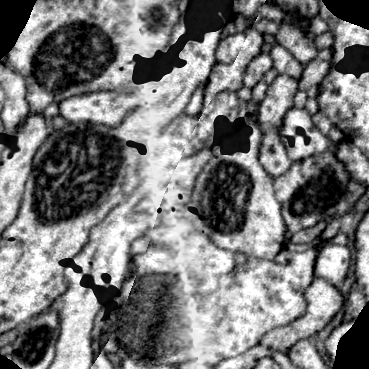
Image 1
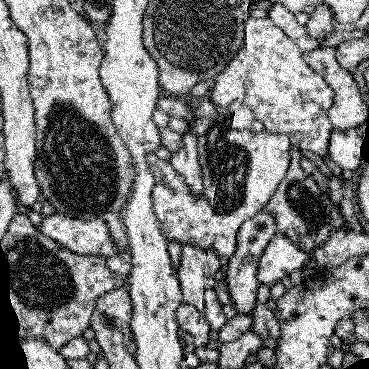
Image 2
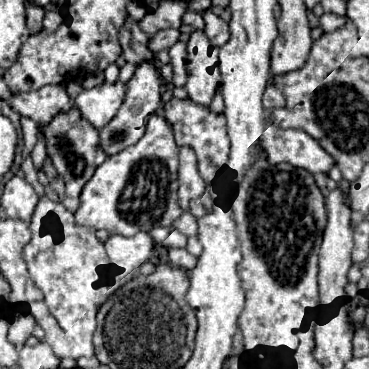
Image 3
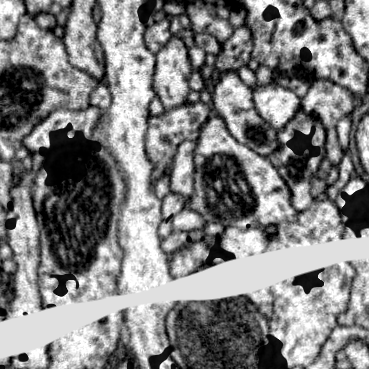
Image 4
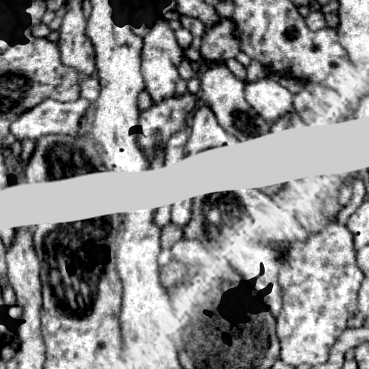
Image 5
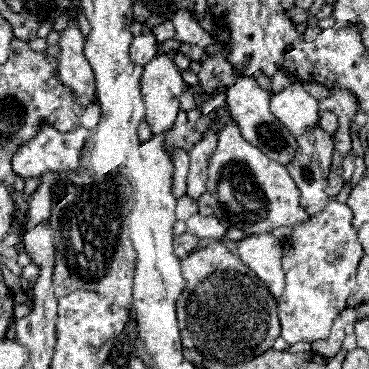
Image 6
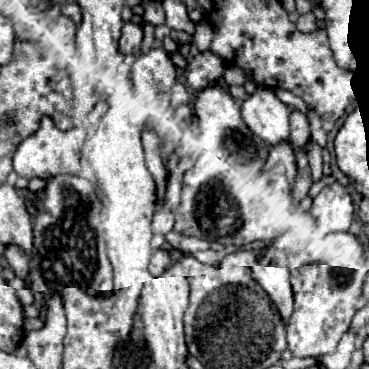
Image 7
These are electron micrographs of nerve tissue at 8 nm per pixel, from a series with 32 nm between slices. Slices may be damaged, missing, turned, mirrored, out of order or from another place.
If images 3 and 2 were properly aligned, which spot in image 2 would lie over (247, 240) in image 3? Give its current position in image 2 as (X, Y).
(109, 135)

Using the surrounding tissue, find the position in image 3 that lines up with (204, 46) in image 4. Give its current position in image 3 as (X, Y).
(170, 40)

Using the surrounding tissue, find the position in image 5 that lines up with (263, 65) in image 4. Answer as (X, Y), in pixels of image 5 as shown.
(254, 59)

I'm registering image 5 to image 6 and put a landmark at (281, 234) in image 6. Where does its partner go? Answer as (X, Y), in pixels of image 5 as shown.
(278, 249)

